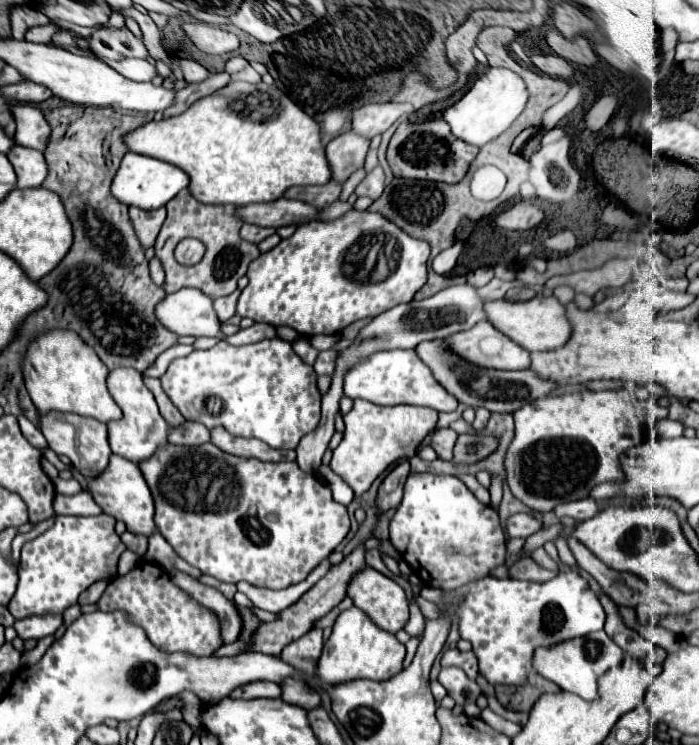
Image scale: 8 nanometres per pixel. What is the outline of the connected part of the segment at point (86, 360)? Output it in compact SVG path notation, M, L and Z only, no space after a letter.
M56 329L56 333L46 333L38 337L24 359L24 379L32 403L36 405L40 415L48 413L74 413L80 417L92 417L100 423L118 421L122 417L120 407L112 399L106 379L108 367L76 337L76 333L64 333Z

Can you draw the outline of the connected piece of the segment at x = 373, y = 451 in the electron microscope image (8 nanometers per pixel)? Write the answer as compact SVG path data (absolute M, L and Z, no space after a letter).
M354 401L350 413L344 415L344 439L334 449L330 467L344 477L344 481L354 489L356 495L362 495L374 479L388 469L398 459L410 459L416 453L420 441L436 429L438 413L434 409L410 407L410 405L394 405L380 407L368 401Z

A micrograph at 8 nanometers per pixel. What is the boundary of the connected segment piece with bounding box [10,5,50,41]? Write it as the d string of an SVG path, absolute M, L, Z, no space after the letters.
M26 5L12 7L10 9L10 21L12 21L12 37L18 41L24 41L24 33L28 27L50 23L48 17L44 17L42 13L34 11L32 7L26 7Z

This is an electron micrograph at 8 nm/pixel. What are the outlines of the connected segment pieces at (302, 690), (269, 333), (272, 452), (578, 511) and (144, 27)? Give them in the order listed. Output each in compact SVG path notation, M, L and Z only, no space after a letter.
M288 679L288 681L280 683L280 687L284 689L284 697L282 697L282 699L284 699L286 703L298 705L298 707L302 707L302 709L306 709L306 711L312 711L312 709L316 709L316 707L322 705L320 695L318 695L312 687L304 685L304 683L300 683L300 681Z
M254 323L250 329L242 329L242 331L238 331L236 335L226 337L226 341L232 343L232 345L244 345L244 343L258 343L258 341L272 339L272 337L278 337L278 335L276 335L276 329L274 329L272 325Z
M212 429L210 433L212 433L212 443L224 453L230 453L236 457L254 457L254 459L270 461L270 463L284 459L284 451L272 449L264 445L262 441L246 439L246 437L232 437L224 429Z
M586 497L586 499L580 499L580 501L572 501L568 505L558 505L554 509L554 513L556 513L558 519L572 517L574 521L586 521L586 519L592 519L598 513L598 505L592 497Z
M133 7L123 10L122 13L126 19L131 17L139 24L140 30L143 34L143 42L149 52L149 55L155 60L161 60L164 62L170 68L171 74L173 74L169 55L160 43L159 28L151 19L149 14L143 14Z

